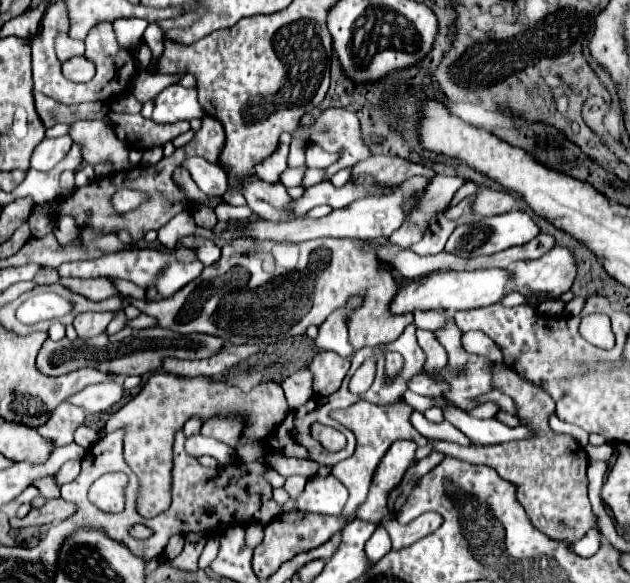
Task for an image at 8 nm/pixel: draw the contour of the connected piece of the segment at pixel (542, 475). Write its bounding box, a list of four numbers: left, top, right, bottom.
[436,364,596,544]

